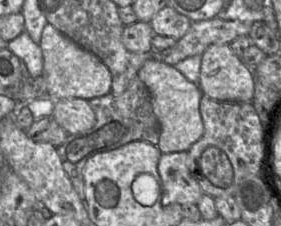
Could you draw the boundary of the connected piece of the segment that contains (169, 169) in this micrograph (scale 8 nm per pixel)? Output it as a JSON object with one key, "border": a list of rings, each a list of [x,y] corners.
{"border":[[[187,151],[162,154],[158,162],[158,173],[162,184],[161,202],[195,204],[204,194],[187,167]]]}

